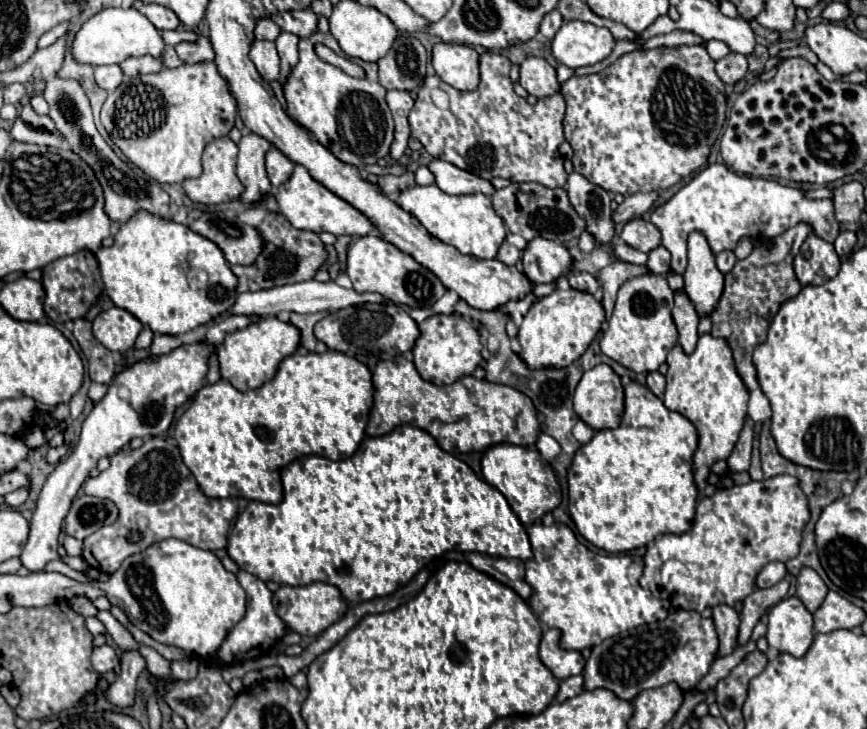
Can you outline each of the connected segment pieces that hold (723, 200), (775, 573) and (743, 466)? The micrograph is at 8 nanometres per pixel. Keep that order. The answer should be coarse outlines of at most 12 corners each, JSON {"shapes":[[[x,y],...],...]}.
{"shapes":[[[712,164],[652,212],[672,270],[688,236],[734,250],[806,222],[834,242],[832,200]],[[768,562],[756,578],[758,588],[784,580],[786,566]],[[752,420],[726,460],[730,472],[748,472],[752,452]]]}

